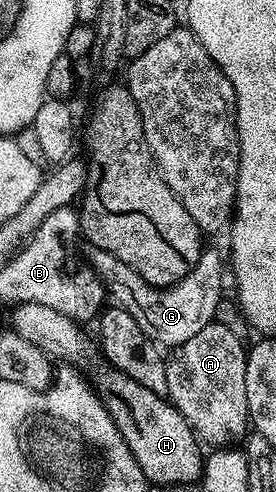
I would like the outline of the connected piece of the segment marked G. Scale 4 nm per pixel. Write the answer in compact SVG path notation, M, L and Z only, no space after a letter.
M92 248L92 260L90 259L90 266L100 277L104 284L105 293L109 297L112 296L117 305L126 309L128 313L134 318L134 322L138 322L138 326L142 326L142 330L161 346L177 346L186 342L188 338L193 338L207 324L213 323L217 319L216 308L222 299L220 287L224 284L224 272L226 276L226 268L220 265L220 256L216 252L208 252L208 250L201 251L196 269L186 278L182 278L177 284L172 284L169 288L155 288L153 284L148 284L138 273L130 270L130 266L126 266L126 262L122 262L118 258L114 258L114 254L110 254L101 248Z

